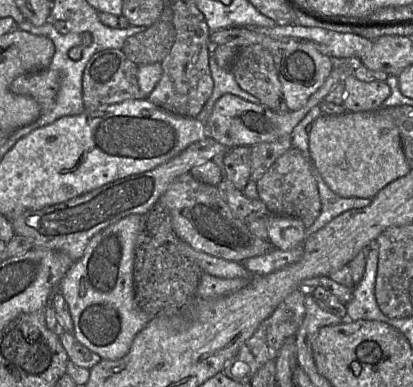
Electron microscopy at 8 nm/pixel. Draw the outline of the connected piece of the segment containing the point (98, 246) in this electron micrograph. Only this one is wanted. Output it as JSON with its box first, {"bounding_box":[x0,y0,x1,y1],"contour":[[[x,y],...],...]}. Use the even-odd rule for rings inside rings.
{"bounding_box":[59,214,152,359],"contour":[[[133,214],[98,232],[89,241],[84,255],[74,262],[59,284],[59,292],[63,295],[72,316],[74,337],[102,359],[123,358],[129,352],[136,335],[152,319],[137,305],[133,283],[135,248],[143,231],[143,221],[144,216]]]}

